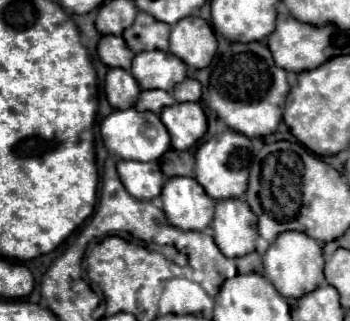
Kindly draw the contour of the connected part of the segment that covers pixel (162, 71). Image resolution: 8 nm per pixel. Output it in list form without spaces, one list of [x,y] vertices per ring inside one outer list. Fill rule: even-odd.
[[[142,51],[134,57],[130,73],[142,89],[172,91],[176,83],[186,79],[186,63],[166,51]]]

